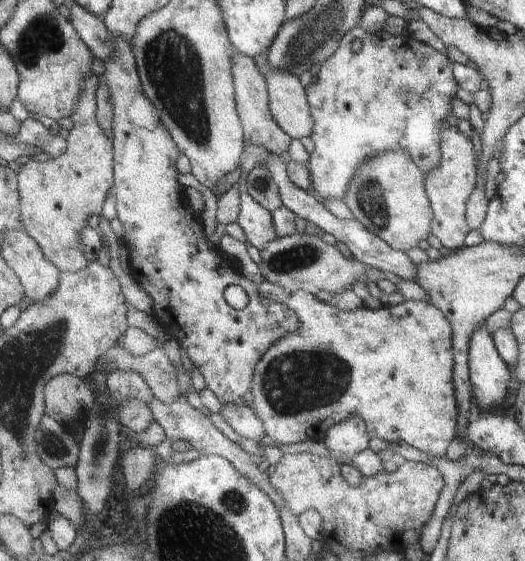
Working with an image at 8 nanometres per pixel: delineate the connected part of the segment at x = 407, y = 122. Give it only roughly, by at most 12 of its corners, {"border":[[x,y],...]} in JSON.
{"border":[[346,31],[304,87],[311,193],[404,151],[424,175],[457,87],[404,34]]}

